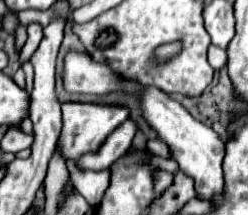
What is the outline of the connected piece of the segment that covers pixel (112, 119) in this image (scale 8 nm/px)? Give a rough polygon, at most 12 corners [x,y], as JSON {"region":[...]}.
{"region":[[63,103],[63,155],[97,151],[125,105]]}

